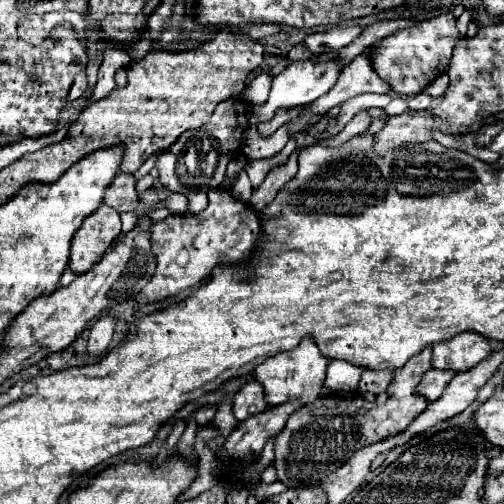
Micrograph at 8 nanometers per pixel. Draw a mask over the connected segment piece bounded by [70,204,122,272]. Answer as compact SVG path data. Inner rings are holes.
M102 204L92 216L84 220L80 232L72 238L70 246L70 268L74 272L84 272L92 260L100 260L104 248L120 234L120 214L114 208Z

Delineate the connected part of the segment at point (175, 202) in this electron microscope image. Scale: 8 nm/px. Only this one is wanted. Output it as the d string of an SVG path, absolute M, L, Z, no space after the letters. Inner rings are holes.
M172 194L170 198L164 200L166 202L166 208L170 212L178 212L178 214L184 214L188 210L188 198L184 194Z

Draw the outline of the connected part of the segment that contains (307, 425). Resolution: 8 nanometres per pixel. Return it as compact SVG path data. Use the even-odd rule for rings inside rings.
M426 346L416 356L412 356L402 368L396 368L392 382L388 386L388 400L380 406L346 406L346 394L330 394L316 400L314 404L300 406L276 436L276 472L278 480L290 488L300 488L302 484L312 484L322 480L328 472L334 472L344 464L354 452L368 444L376 444L390 436L404 432L410 422L424 412L430 404L424 396L414 394L422 374L432 368L432 346Z

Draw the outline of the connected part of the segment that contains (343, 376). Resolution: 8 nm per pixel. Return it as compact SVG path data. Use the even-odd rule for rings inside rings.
M332 360L328 364L328 370L326 370L326 380L324 380L324 386L340 392L348 392L348 390L356 390L358 382L360 382L360 374L362 374L362 366L356 366L356 364L350 364L350 362L344 362L344 360Z

